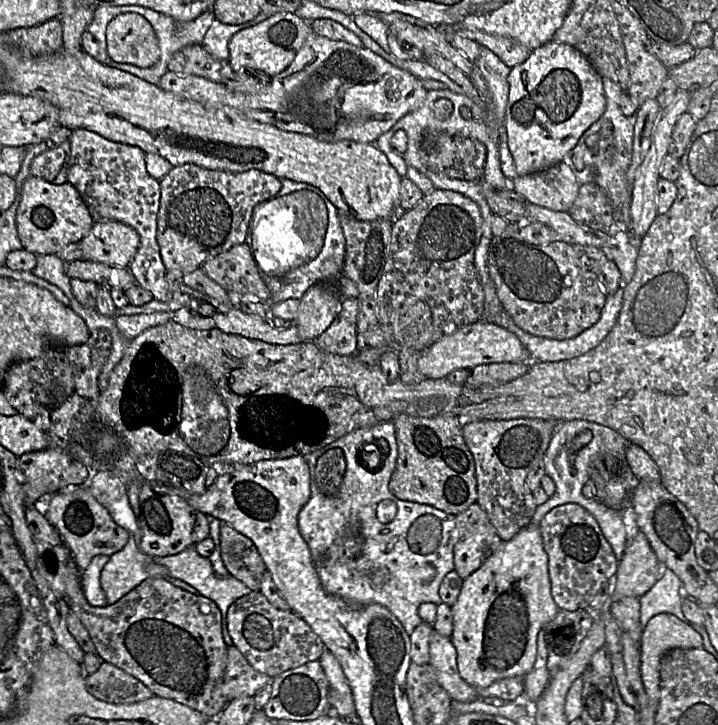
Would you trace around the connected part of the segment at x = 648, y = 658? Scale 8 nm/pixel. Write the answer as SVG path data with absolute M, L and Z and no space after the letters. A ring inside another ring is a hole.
M657 614L648 621L642 630L640 639L640 673L644 690L654 708L658 708L659 704L659 666L662 657L666 652L675 648L700 649L702 647L701 636L673 614Z

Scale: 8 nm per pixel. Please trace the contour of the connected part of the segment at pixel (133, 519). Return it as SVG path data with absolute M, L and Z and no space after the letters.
M98 472L88 487L92 496L103 505L116 524L131 535L138 530L137 517L131 508L127 495L127 485L114 472Z

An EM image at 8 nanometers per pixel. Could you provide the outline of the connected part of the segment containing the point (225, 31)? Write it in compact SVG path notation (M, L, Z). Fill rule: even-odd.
M260 13L253 20L239 25L228 25L215 19L207 30L202 45L212 57L218 60L228 60L231 37L238 31L254 26L269 17L265 13Z

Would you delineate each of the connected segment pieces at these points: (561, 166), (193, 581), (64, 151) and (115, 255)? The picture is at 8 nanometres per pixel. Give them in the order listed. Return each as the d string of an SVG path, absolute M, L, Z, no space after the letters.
M563 162L536 173L518 175L510 181L510 188L527 202L563 212L569 212L580 186L571 169Z
M194 546L171 555L152 557L155 563L165 566L169 576L182 580L195 588L200 595L218 606L227 625L227 612L237 599L249 594L251 589L233 576L219 578L213 571L209 558L200 555Z
M67 139L59 147L36 156L30 165L31 175L55 185L66 183L70 149L70 139Z
M95 221L80 241L83 260L128 268L135 256L140 237L127 224L114 221Z

